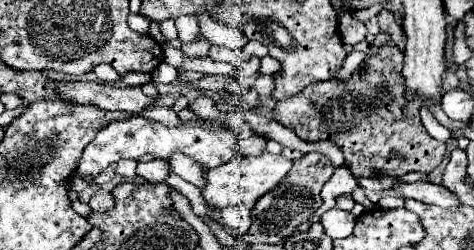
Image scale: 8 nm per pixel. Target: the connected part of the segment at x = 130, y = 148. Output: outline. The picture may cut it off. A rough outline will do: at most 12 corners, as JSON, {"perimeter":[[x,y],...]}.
{"perimeter":[[133,115],[103,127],[77,171],[97,177],[119,159],[175,151],[203,169],[261,155],[267,137],[247,123],[183,121]]}

